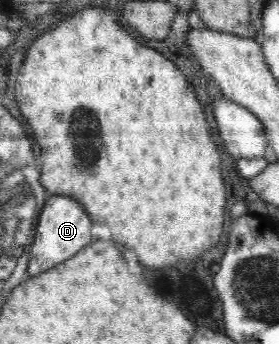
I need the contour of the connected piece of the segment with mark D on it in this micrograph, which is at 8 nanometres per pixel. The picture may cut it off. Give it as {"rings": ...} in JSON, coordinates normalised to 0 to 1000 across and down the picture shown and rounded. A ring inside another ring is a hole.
{"rings":[[[262,564],[183,567],[143,613],[125,689],[104,715],[100,805],[161,794],[161,788],[190,782],[197,770],[240,759],[240,750],[262,747],[269,735],[283,735],[301,712],[326,706],[326,666],[333,666],[333,642]]]}

